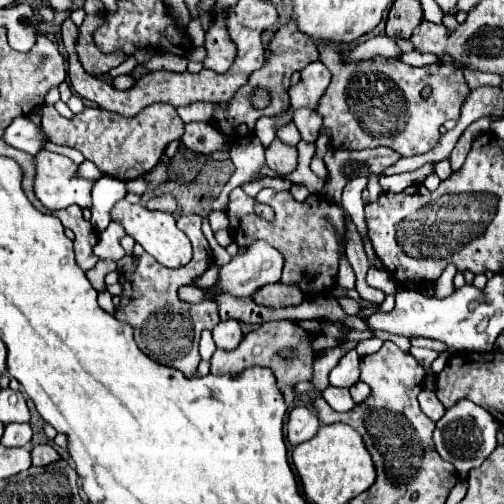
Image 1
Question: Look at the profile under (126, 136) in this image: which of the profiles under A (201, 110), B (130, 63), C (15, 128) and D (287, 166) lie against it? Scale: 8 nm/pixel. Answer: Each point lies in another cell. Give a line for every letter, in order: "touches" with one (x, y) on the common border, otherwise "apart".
A: touches (179, 116)
B: apart
C: touches (43, 130)
D: apart

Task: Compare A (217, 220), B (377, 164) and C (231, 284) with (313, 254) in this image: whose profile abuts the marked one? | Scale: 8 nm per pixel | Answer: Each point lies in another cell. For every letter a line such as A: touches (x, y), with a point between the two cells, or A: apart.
A: touches (227, 219)
B: touches (328, 199)
C: touches (276, 250)

